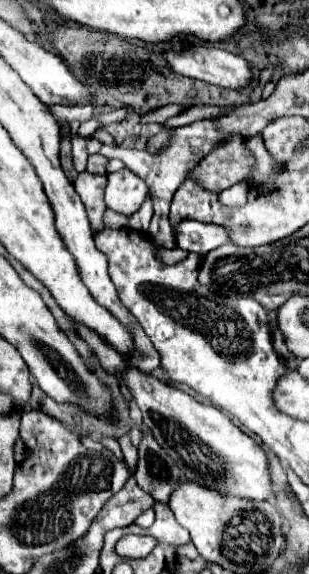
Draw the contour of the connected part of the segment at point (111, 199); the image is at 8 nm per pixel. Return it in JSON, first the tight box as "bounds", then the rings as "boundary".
{"bounds":[105,168,149,216],"boundary":[[[123,168],[107,176],[105,204],[109,210],[129,216],[143,204],[147,194],[149,194],[147,184],[139,176],[135,176],[129,168]]]}

